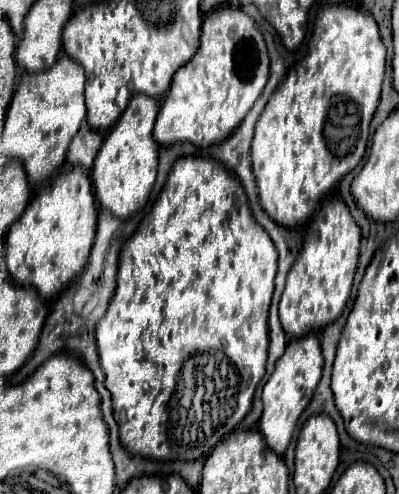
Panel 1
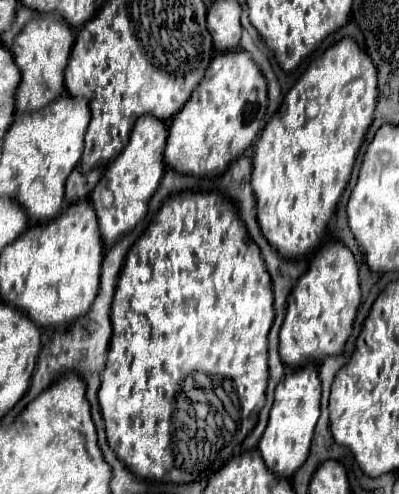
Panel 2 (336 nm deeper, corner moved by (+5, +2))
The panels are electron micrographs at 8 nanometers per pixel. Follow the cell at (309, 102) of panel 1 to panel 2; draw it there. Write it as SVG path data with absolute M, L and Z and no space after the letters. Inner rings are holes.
M343 38L329 46L323 56L309 66L301 80L285 94L275 116L261 130L253 150L251 186L257 198L257 218L263 236L271 242L271 246L275 246L275 250L279 250L279 254L283 254L283 258L307 254L319 244L323 230L349 182L351 168L365 132L373 122L375 98L375 64L353 38Z

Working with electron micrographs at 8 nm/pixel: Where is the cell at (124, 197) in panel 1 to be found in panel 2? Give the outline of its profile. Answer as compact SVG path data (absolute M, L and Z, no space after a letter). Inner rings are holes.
M141 116L131 128L129 142L123 152L107 164L103 176L95 190L91 192L91 204L99 218L99 230L105 244L115 244L123 234L131 232L133 226L145 216L147 202L157 190L165 164L163 164L163 146L167 138L167 126L155 116Z

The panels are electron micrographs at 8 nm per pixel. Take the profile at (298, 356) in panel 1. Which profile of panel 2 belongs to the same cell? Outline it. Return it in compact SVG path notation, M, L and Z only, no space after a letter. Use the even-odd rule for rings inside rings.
M307 364L299 370L289 372L275 388L275 402L269 412L269 422L257 446L265 460L265 466L273 474L291 478L293 472L305 462L313 438L313 428L319 420L319 400L321 400L321 380L315 364Z

